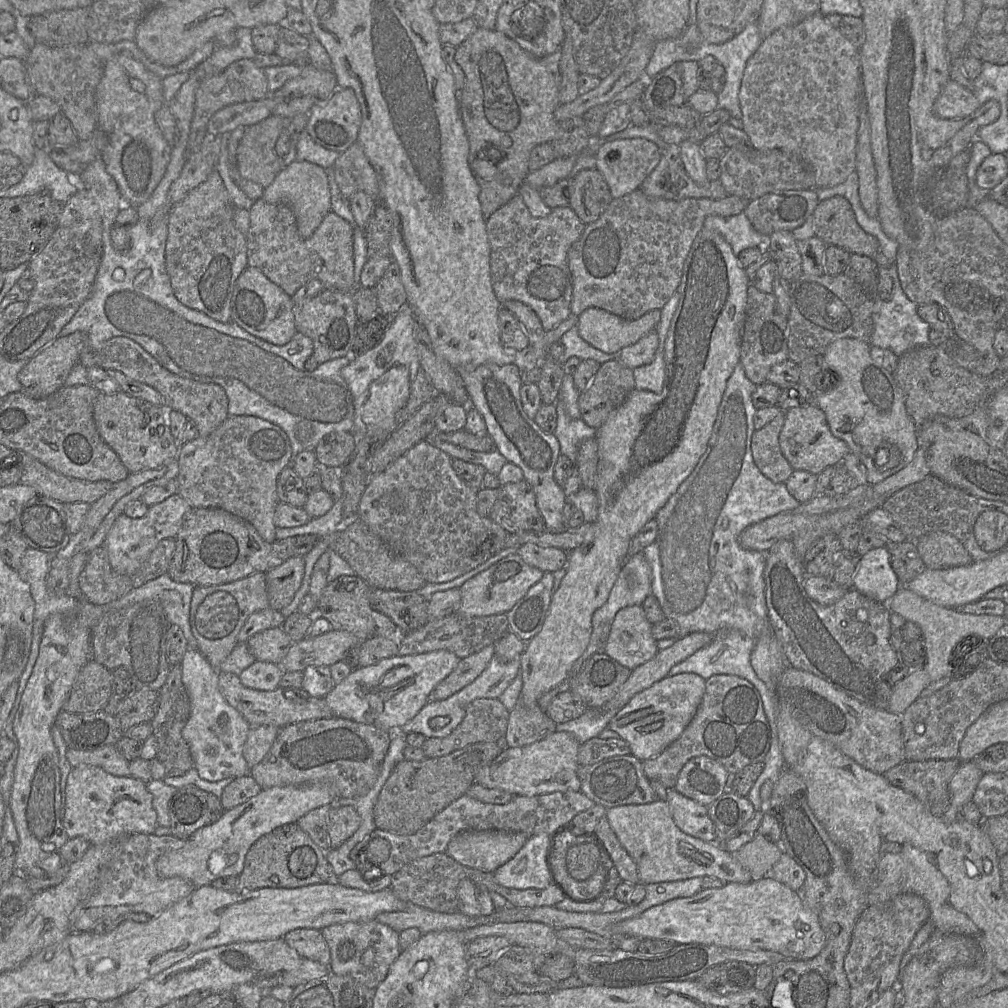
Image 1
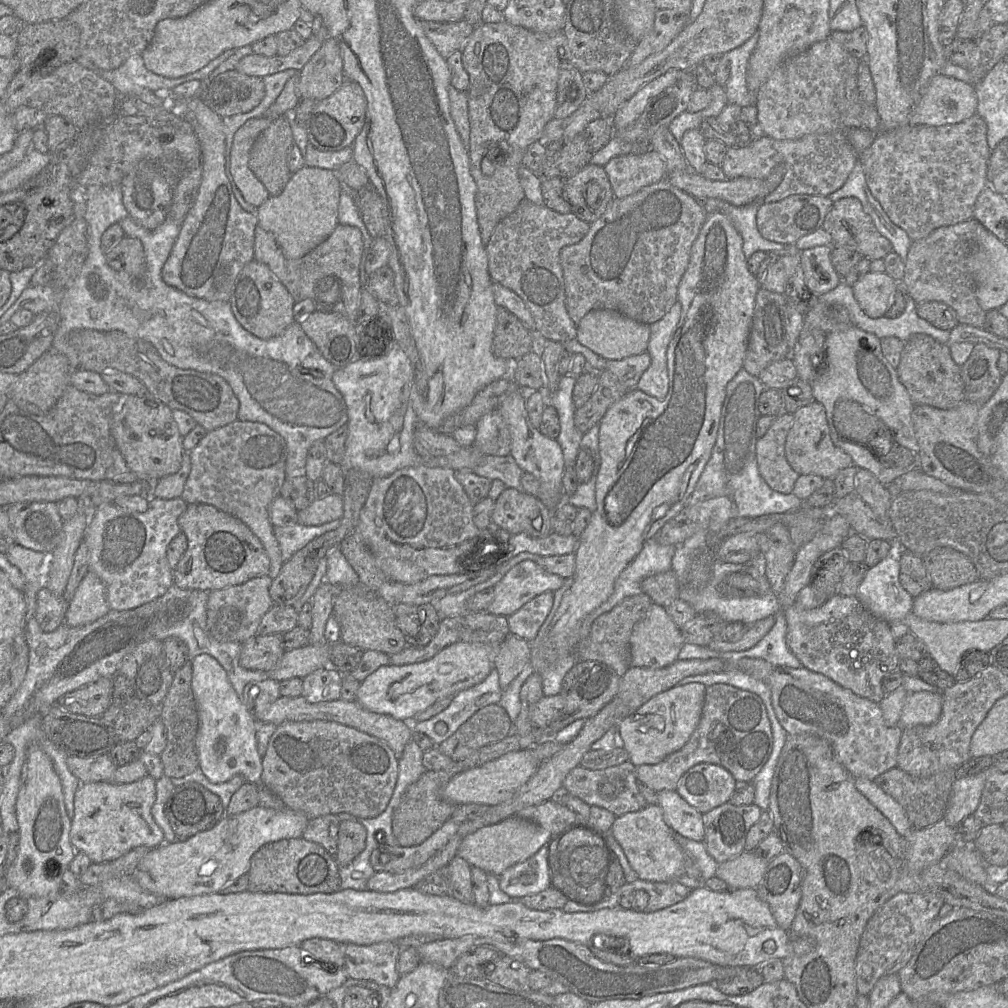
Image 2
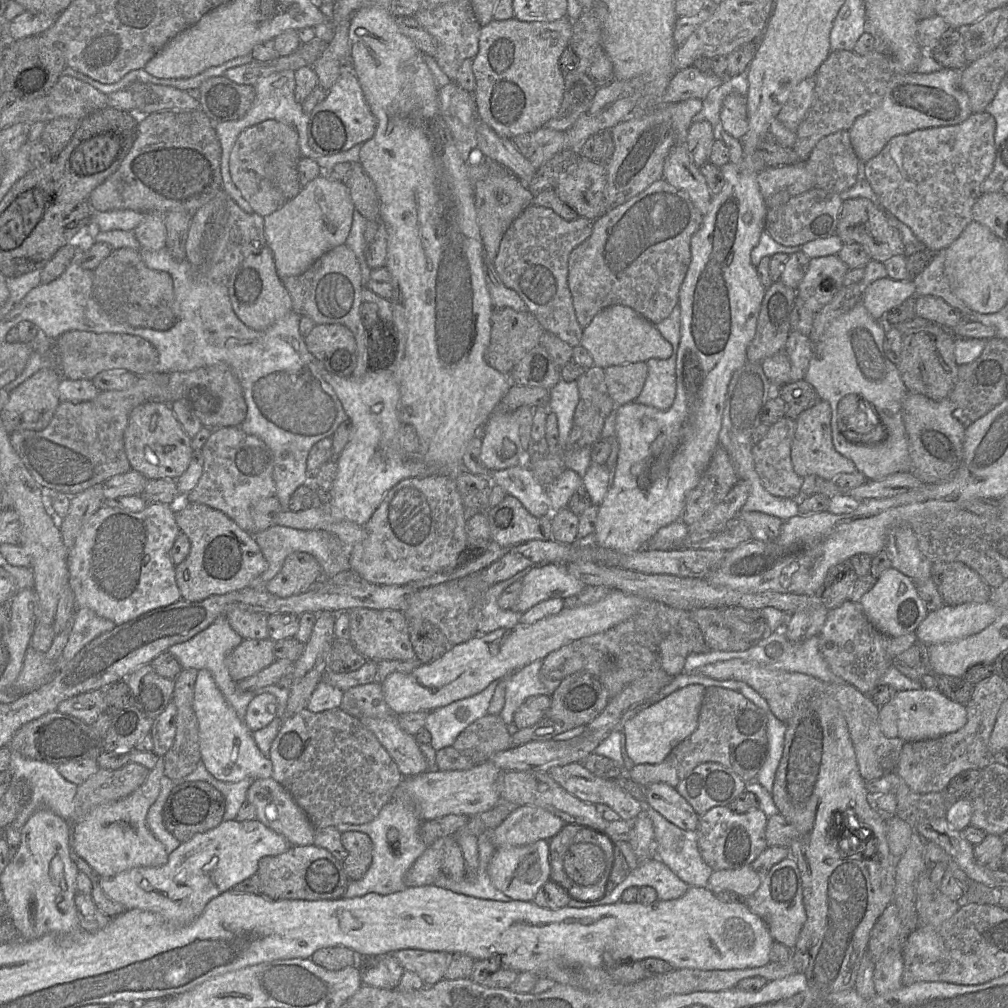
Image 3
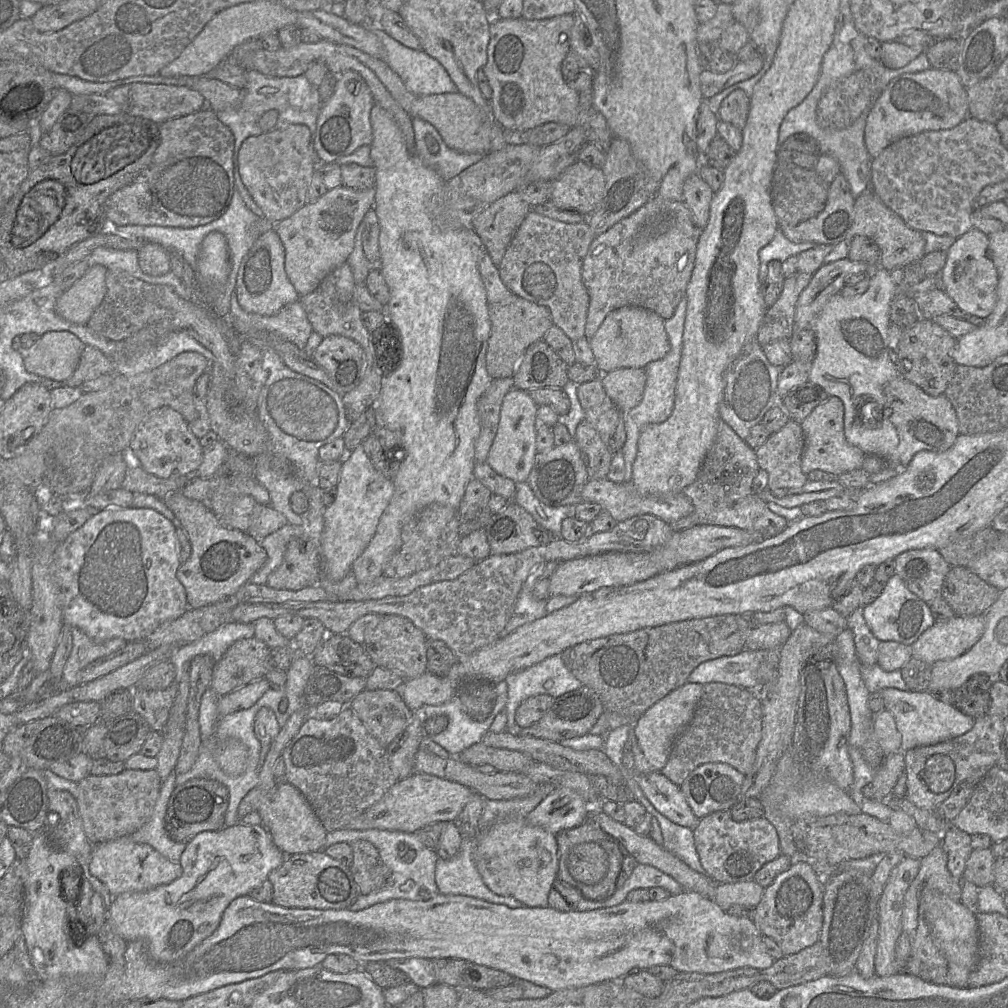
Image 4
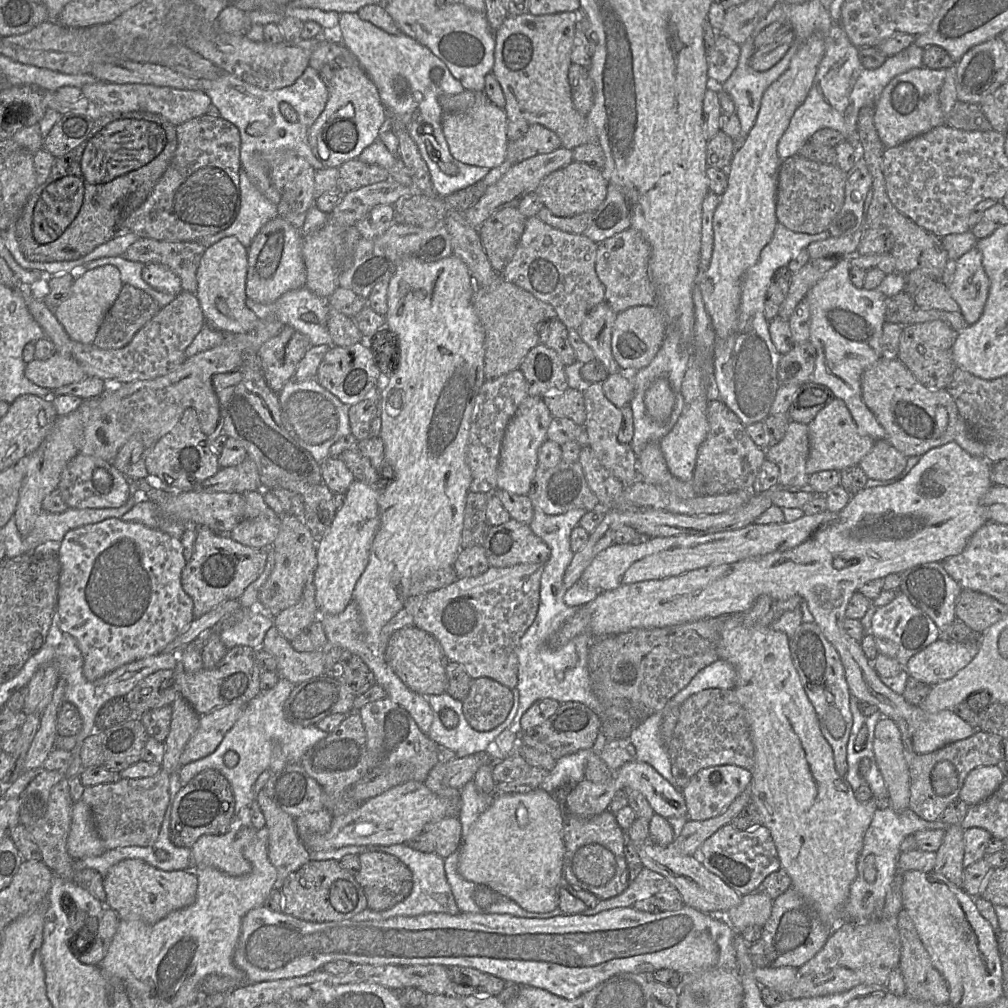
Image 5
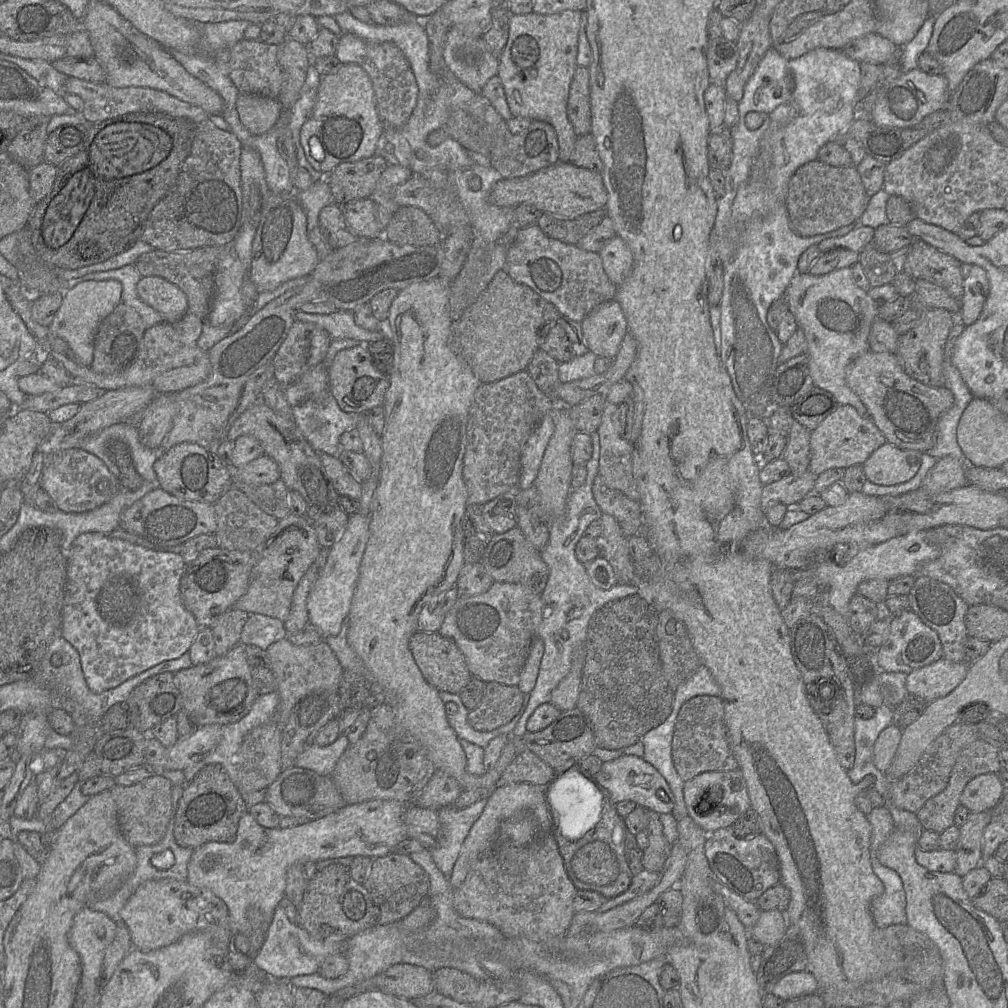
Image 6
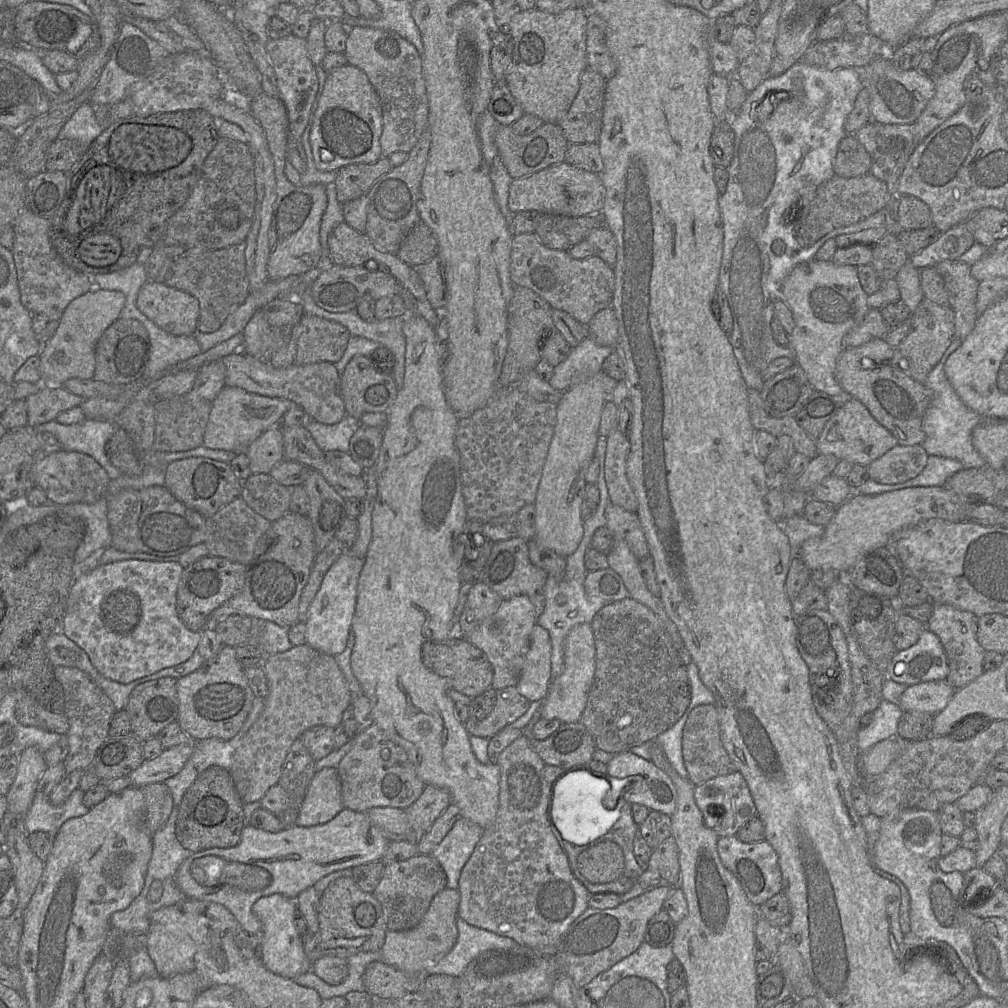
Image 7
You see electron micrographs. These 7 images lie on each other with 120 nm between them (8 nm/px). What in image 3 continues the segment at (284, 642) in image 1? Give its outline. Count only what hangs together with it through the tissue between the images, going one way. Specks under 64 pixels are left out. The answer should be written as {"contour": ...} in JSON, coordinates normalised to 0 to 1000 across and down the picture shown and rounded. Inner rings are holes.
{"contour":[[[243,634],[226,649],[224,660],[229,673],[237,678],[272,656],[270,634]]]}

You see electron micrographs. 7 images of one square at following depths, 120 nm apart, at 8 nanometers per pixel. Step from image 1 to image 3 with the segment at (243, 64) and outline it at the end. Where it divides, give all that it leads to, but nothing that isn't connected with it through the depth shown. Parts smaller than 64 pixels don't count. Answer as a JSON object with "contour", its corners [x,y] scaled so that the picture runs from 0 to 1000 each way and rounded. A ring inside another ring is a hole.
{"contour":[[[222,74],[205,78],[197,88],[198,108],[213,121],[241,116],[254,95],[252,84],[235,83]]]}

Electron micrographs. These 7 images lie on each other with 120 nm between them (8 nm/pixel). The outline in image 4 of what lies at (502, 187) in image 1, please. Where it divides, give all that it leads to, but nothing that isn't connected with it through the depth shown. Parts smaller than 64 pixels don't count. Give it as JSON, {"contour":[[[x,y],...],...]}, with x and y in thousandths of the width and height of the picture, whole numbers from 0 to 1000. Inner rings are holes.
{"contour":[[[560,14],[545,19],[523,20],[488,17],[486,40],[483,48],[483,63],[479,71],[488,88],[485,99],[489,118],[499,127],[512,130],[526,130],[545,121],[552,121],[569,127],[576,125],[581,131],[582,141],[594,145],[600,152],[609,137],[601,118],[592,109],[578,110],[574,104],[574,92],[567,88],[558,73],[558,62],[565,51],[567,27],[570,14]],[[513,188],[490,199],[468,219],[468,226],[493,265],[526,208],[528,205]]]}

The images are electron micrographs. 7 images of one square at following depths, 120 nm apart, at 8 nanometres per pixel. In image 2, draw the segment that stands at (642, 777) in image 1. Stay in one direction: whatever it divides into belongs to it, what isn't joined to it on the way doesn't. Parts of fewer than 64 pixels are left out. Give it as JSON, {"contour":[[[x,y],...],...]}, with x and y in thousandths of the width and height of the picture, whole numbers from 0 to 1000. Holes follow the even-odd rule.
{"contour":[[[624,754],[598,764],[584,764],[577,760],[567,763],[559,775],[559,782],[584,800],[594,800],[607,806],[611,811],[631,806],[643,799],[635,788],[631,771],[631,760]]]}

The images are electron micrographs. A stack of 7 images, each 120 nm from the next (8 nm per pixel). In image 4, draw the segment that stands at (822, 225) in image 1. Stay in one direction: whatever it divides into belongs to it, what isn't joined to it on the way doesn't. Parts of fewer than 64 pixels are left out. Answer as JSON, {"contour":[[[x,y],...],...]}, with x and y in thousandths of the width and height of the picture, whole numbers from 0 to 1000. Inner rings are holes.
{"contour":[[[865,187],[848,196],[843,236],[852,233],[860,234],[870,241],[874,248],[872,264],[882,270],[912,259],[919,252],[918,237],[914,230],[902,225],[890,211],[878,203]]]}

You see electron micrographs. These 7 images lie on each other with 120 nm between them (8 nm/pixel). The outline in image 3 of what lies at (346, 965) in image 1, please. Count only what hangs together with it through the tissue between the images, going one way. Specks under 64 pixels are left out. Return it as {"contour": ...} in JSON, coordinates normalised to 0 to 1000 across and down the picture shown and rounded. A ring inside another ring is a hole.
{"contour":[[[383,946],[376,950],[372,958],[359,962],[359,975],[365,978],[385,982],[394,981],[401,960],[390,946]]]}

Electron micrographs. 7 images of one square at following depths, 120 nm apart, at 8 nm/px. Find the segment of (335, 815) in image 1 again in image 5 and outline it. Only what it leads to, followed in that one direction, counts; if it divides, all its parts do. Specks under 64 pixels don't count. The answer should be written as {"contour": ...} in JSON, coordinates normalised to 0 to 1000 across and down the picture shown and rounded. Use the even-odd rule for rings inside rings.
{"contour":[[[376,844],[356,847],[357,862],[350,870],[358,879],[365,901],[379,905],[400,894],[410,881],[407,862],[394,850]]]}

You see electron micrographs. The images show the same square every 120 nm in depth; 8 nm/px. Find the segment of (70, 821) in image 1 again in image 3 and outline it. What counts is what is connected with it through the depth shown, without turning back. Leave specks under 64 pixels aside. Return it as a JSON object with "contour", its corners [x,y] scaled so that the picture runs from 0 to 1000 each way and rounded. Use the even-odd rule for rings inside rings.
{"contour":[[[159,751],[144,776],[128,790],[96,801],[82,814],[70,820],[70,843],[80,850],[99,871],[110,871],[135,860],[159,860],[166,856],[164,839],[152,828],[145,811],[160,783],[163,755]]]}

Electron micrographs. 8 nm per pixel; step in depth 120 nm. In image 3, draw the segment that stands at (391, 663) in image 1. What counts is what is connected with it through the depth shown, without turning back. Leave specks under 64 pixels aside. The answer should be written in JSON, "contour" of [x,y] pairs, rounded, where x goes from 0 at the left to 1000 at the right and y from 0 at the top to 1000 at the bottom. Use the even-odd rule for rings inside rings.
{"contour":[[[606,584],[601,591],[587,599],[563,600],[558,606],[528,619],[514,618],[506,623],[497,623],[487,628],[472,631],[460,638],[447,641],[437,653],[419,659],[406,668],[388,668],[378,678],[381,692],[393,709],[416,705],[429,705],[448,696],[476,688],[489,676],[504,672],[531,655],[539,655],[545,648],[569,635],[602,626],[629,611],[643,594]]]}

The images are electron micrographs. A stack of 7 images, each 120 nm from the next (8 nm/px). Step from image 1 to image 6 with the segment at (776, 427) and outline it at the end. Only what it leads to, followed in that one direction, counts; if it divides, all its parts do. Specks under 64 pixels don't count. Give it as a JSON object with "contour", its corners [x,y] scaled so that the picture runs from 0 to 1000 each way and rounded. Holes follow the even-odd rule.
{"contour":[[[787,413],[781,440],[775,454],[781,457],[785,470],[795,471],[803,465],[804,428]]]}

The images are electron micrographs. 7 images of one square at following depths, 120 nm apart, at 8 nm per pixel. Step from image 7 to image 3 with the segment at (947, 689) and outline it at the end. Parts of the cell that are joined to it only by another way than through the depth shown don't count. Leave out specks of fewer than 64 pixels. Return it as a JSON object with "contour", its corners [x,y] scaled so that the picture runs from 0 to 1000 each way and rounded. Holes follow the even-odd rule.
{"contour":[[[981,595],[975,598],[938,599],[921,607],[908,626],[911,636],[922,641],[944,637],[971,628],[990,611],[990,605]]]}

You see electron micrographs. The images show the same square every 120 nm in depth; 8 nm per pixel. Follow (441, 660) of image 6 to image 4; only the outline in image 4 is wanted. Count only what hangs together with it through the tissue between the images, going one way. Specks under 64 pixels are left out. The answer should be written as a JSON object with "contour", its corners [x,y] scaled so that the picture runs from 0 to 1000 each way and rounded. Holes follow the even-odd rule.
{"contour":[[[377,610],[373,622],[363,630],[361,645],[372,661],[395,667],[402,675],[424,666],[424,632],[408,616],[392,610]]]}

